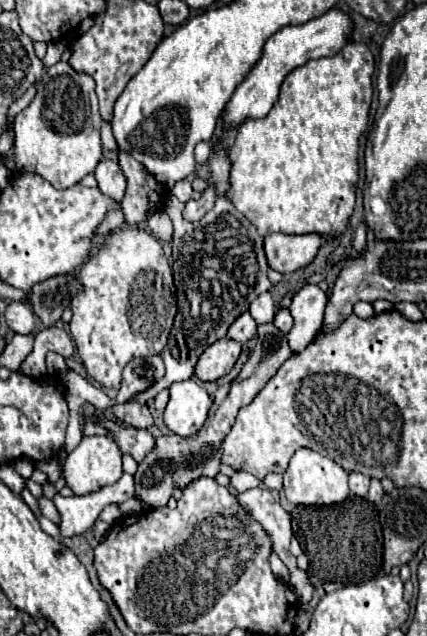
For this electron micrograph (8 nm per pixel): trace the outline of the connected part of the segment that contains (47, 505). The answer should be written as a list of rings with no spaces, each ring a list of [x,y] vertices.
[[[38,498],[38,506],[40,506],[40,512],[42,512],[42,516],[46,516],[46,518],[50,518],[54,524],[58,524],[60,520],[60,516],[58,516],[58,510],[54,508],[54,504],[52,504],[52,500],[48,500],[48,498]]]

